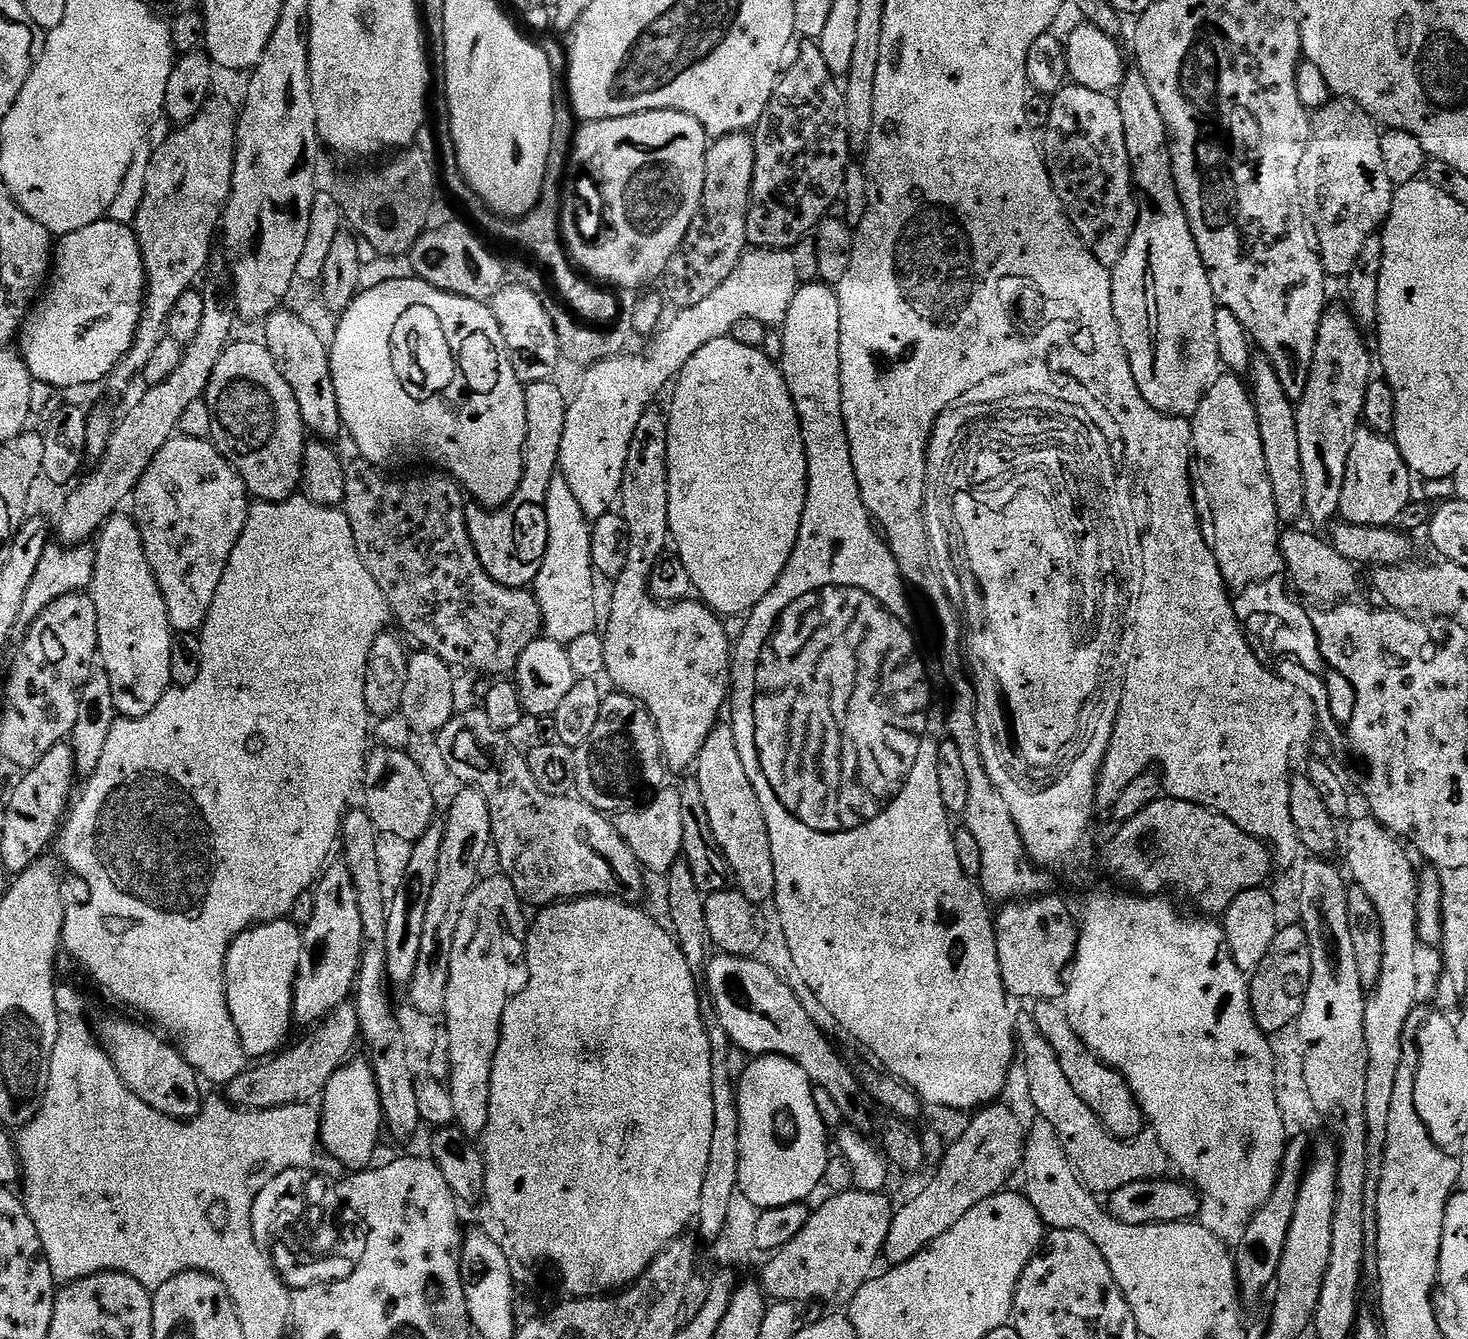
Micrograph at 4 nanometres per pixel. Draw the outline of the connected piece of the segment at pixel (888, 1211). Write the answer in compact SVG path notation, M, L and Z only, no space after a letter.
M838 1192L829 1195L828 1201L808 1217L807 1226L790 1241L785 1248L771 1257L760 1278L765 1293L780 1302L801 1302L800 1300L837 1300L847 1305L858 1294L858 1290L873 1275L876 1259L881 1259L888 1243L890 1222L894 1204L887 1200L884 1192Z

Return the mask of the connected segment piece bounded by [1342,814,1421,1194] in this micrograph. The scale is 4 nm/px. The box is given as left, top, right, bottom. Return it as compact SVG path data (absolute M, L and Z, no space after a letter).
M1363 814L1348 828L1348 833L1343 833L1342 836L1342 856L1344 852L1344 860L1348 863L1346 867L1347 875L1350 880L1366 890L1367 897L1374 904L1378 918L1381 922L1382 932L1382 964L1381 973L1378 974L1377 982L1370 988L1366 996L1366 1003L1364 1005L1364 1041L1366 1042L1366 1054L1368 1055L1368 1065L1366 1066L1366 1130L1368 1131L1368 1141L1366 1142L1366 1150L1368 1151L1368 1161L1366 1162L1366 1182L1368 1183L1369 1193L1375 1194L1378 1186L1382 1182L1382 1162L1384 1161L1384 1151L1386 1150L1386 1126L1390 1122L1390 1097L1394 1095L1394 1077L1398 1075L1398 1062L1402 1062L1402 1034L1404 1028L1413 1019L1412 1007L1416 1004L1416 991L1420 988L1420 976L1416 973L1416 948L1421 947L1420 942L1420 927L1418 926L1418 890L1420 885L1418 883L1418 868L1412 865L1412 860L1408 857L1409 849L1393 833L1389 832L1384 825L1376 821L1376 817L1371 814Z

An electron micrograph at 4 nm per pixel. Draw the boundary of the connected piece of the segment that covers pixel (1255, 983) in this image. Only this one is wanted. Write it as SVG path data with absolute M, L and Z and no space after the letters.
M1298 926L1277 927L1274 942L1270 942L1270 950L1266 950L1266 958L1251 973L1248 986L1248 1001L1256 1024L1266 1034L1280 1032L1297 1023L1300 1011L1306 998L1306 990L1310 986L1312 963L1310 962L1310 942L1306 938L1306 930Z

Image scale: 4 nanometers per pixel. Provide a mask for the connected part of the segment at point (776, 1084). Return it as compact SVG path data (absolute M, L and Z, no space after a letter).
M757 1056L747 1062L749 1064L745 1066L741 1076L739 1073L736 1084L738 1122L740 1123L739 1190L761 1210L807 1201L809 1199L807 1196L816 1187L819 1189L823 1185L830 1155L830 1149L828 1149L830 1132L828 1136L824 1116L816 1105L817 1093L814 1091L813 1082L806 1074L806 1070L802 1070L802 1066L798 1066L785 1056Z

